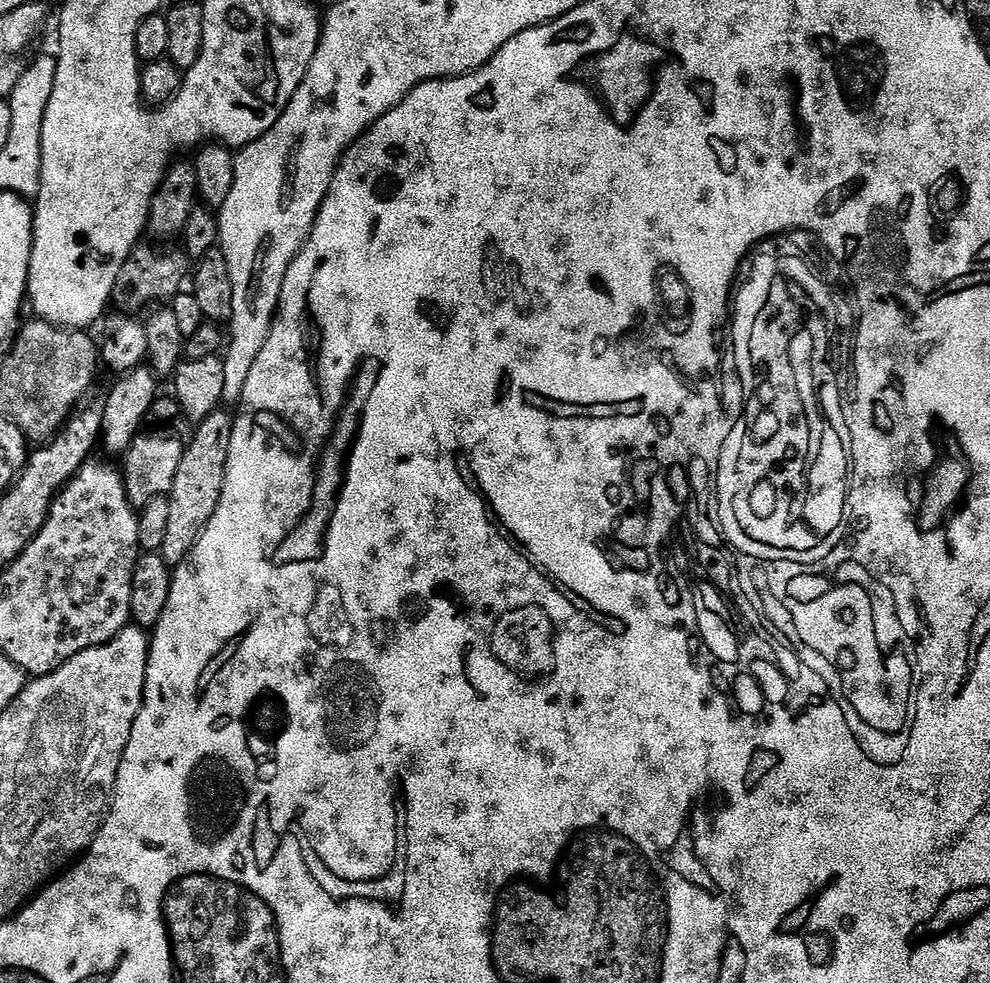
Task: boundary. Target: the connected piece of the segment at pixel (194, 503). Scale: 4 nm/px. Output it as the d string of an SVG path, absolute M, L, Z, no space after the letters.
M217 410L211 412L201 424L195 425L192 441L187 441L182 462L178 462L178 474L174 474L174 486L168 493L170 523L159 554L170 566L181 564L192 555L198 538L210 522L218 502L222 498L222 486L226 482L226 462L230 458L230 438L234 438L233 413Z

